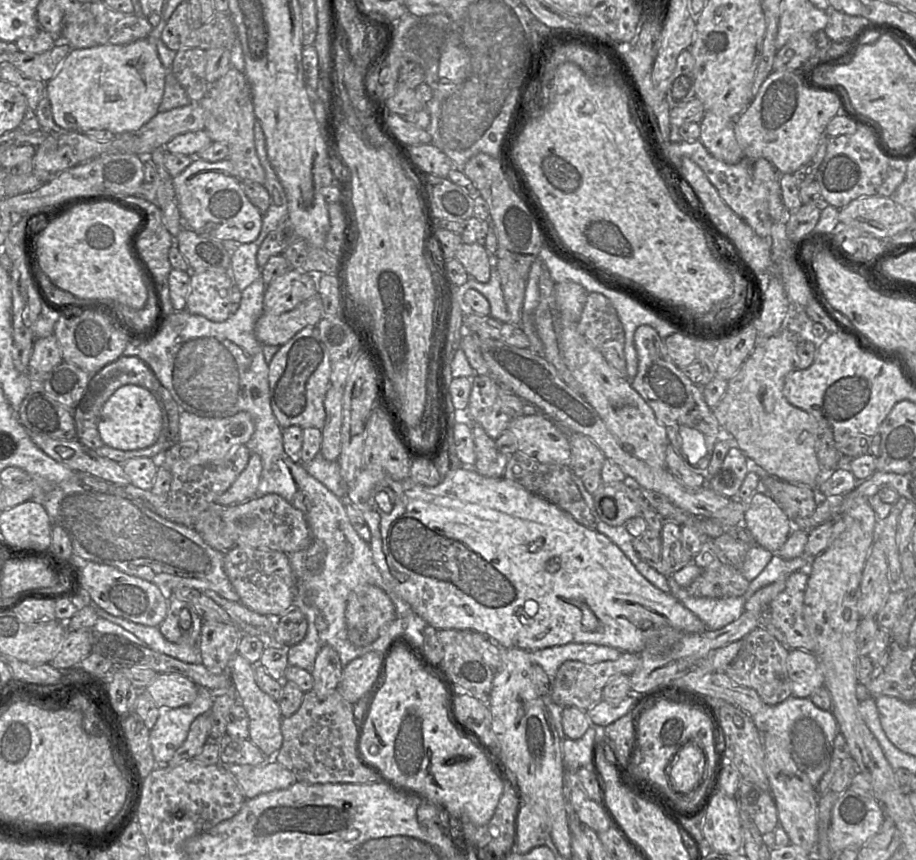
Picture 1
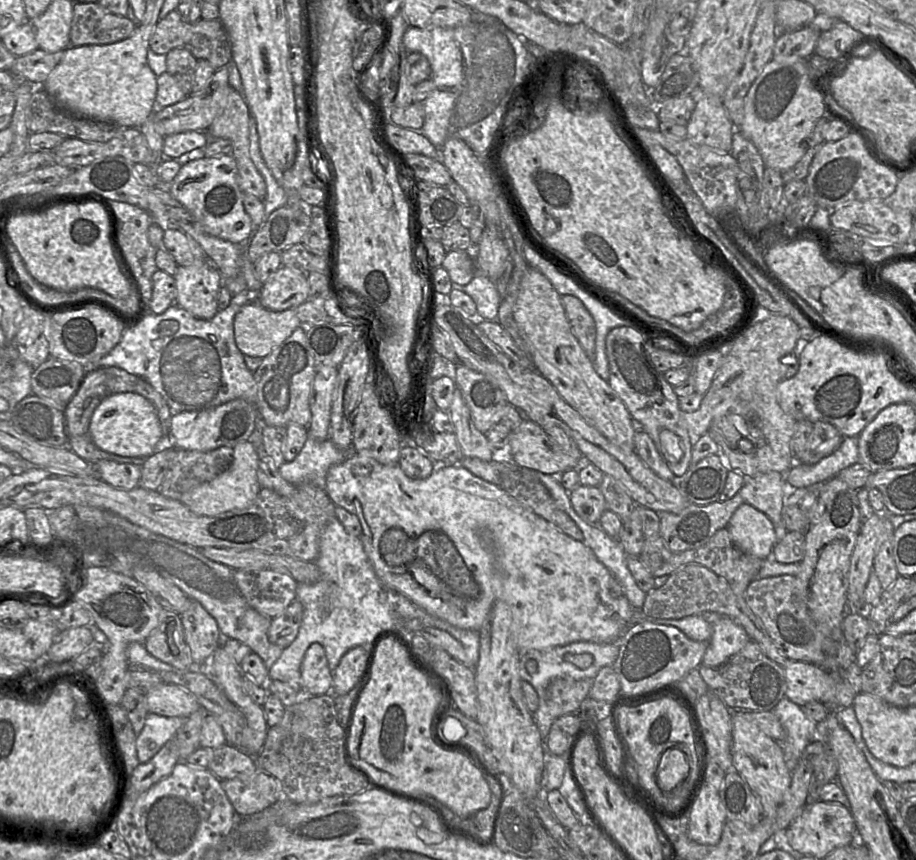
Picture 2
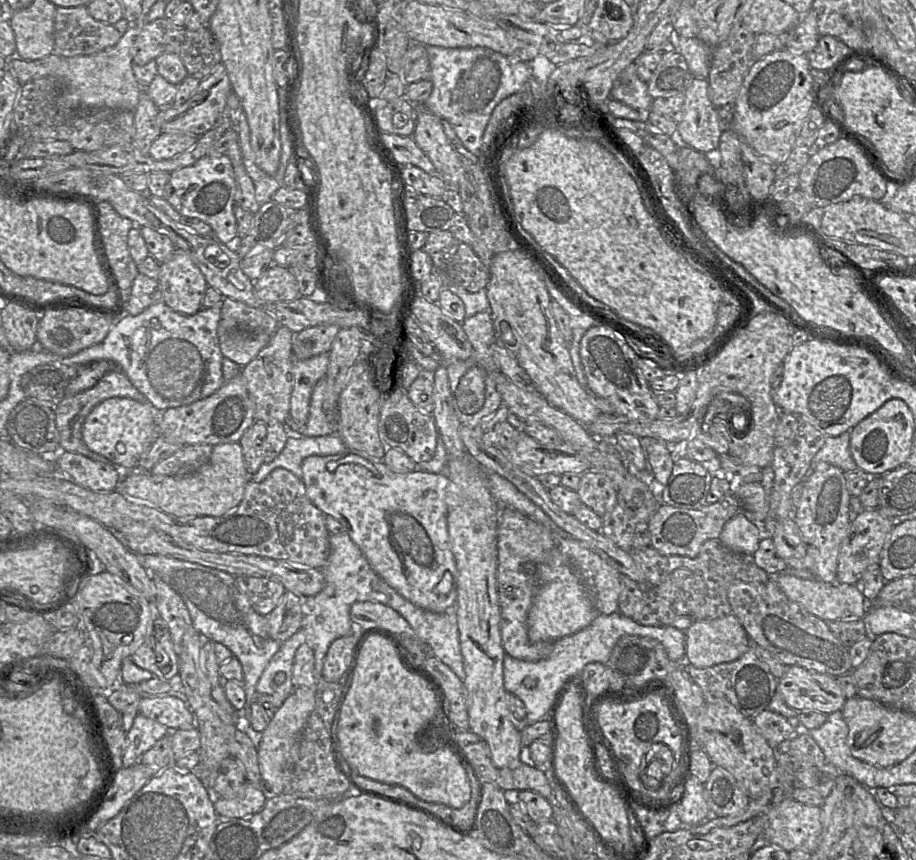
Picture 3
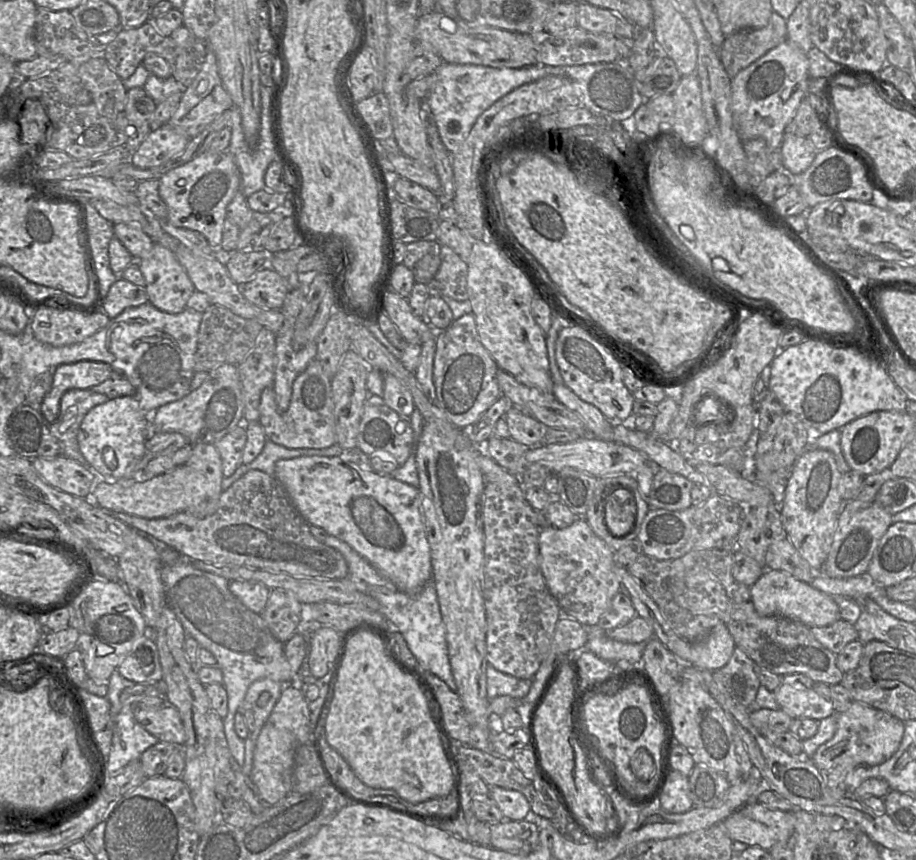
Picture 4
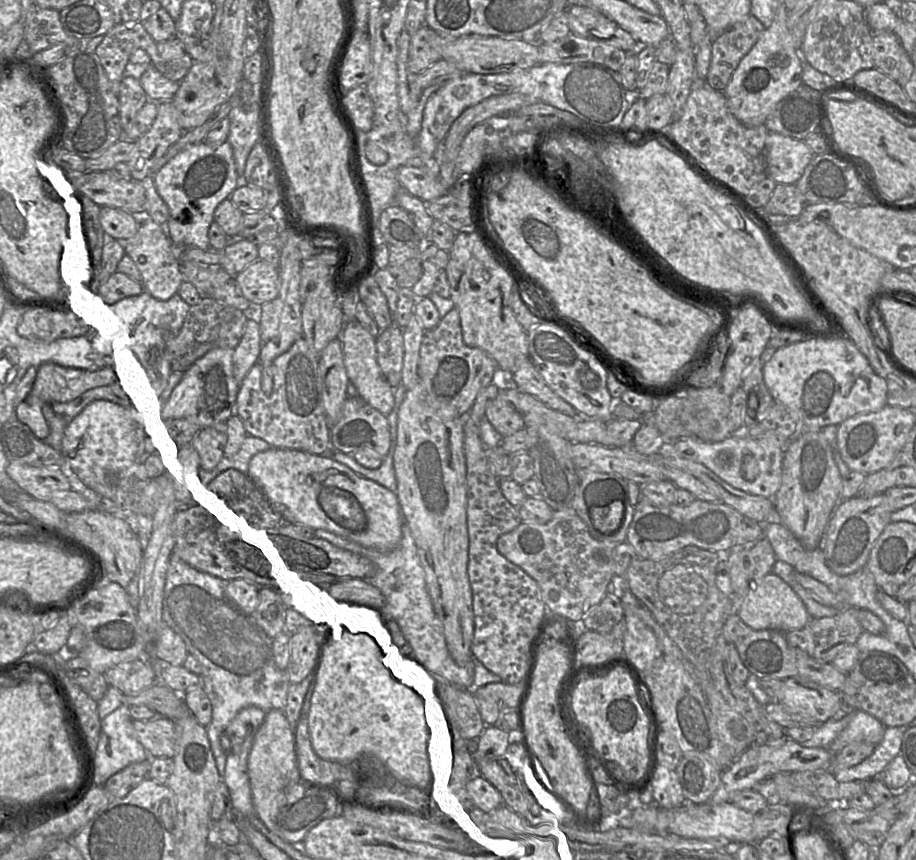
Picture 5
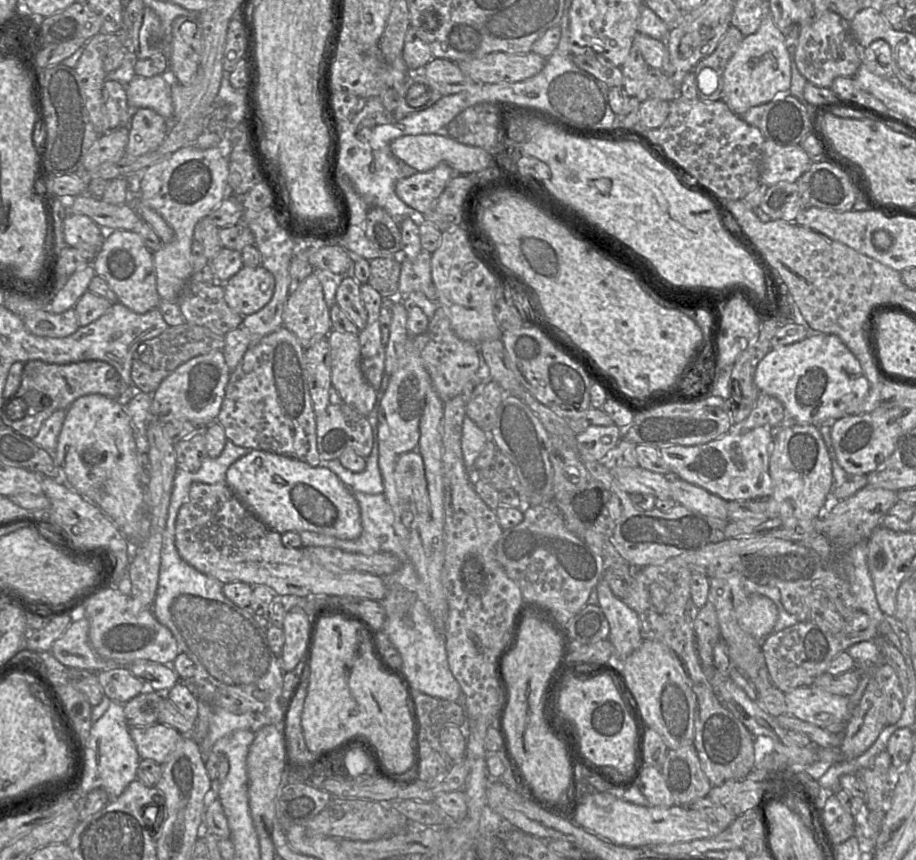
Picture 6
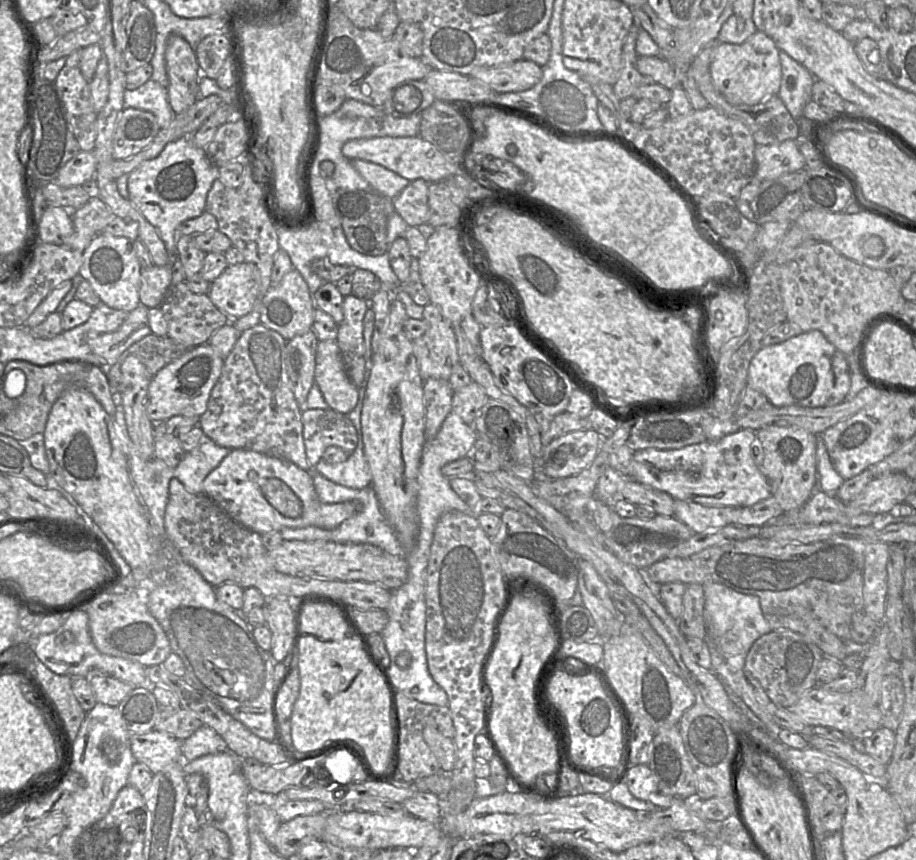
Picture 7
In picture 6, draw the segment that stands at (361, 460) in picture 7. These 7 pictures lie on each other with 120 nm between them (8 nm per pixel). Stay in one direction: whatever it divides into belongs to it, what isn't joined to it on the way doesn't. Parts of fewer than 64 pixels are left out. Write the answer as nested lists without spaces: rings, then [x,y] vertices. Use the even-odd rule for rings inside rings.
[[[376,439],[370,455],[366,458],[366,467],[362,472],[352,472],[346,469],[338,459],[323,460],[319,466],[330,469],[352,491],[366,494],[383,494],[384,485],[378,466],[378,444]]]

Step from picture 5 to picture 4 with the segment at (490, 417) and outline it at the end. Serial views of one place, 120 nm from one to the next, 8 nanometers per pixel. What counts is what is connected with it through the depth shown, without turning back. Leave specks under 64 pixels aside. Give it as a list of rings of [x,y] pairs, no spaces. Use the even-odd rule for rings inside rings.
[[[512,408],[503,418],[508,426],[509,437],[526,447],[540,445],[549,429],[534,417],[518,409]]]

